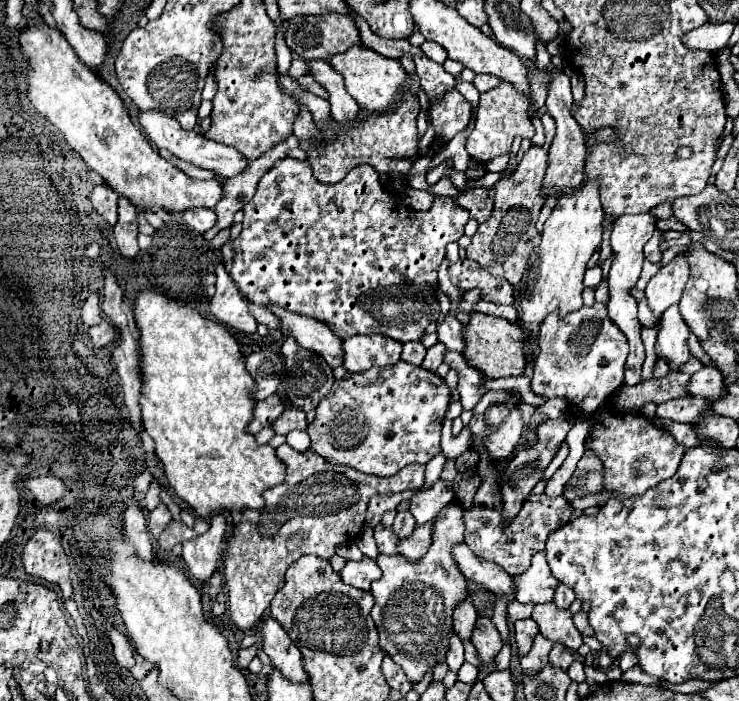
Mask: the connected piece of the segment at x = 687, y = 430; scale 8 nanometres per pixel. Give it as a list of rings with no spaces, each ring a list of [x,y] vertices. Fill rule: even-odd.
[[[662,420],[668,428],[670,434],[676,438],[676,442],[680,446],[692,448],[698,444],[698,440],[702,440],[702,436],[698,436],[698,428],[694,428],[692,424],[678,424],[678,422],[670,422],[670,420]]]

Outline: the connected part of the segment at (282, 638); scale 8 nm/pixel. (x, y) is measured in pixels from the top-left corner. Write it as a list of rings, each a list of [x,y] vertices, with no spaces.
[[[272,618],[258,622],[258,628],[264,636],[264,652],[272,660],[272,666],[280,670],[292,682],[308,682],[308,674],[302,668],[302,654],[296,644],[290,640],[286,630]]]

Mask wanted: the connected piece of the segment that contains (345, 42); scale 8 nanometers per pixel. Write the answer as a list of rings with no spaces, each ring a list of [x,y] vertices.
[[[322,14],[322,16],[294,16],[286,32],[286,44],[294,56],[304,60],[330,60],[334,54],[346,52],[350,46],[364,46],[360,30],[350,16],[342,14]]]

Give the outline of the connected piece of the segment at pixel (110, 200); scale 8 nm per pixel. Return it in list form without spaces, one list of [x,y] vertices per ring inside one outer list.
[[[98,184],[98,186],[94,188],[90,200],[92,200],[92,206],[96,208],[96,212],[100,212],[102,218],[104,218],[110,226],[114,226],[116,220],[118,220],[118,206],[116,206],[118,194],[116,194],[112,188],[108,188],[106,184]]]

